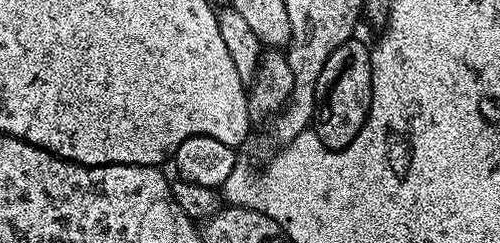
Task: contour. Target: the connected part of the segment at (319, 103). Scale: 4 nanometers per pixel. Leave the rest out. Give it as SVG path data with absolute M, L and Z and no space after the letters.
M351 40L340 44L324 60L324 68L320 71L320 80L316 80L314 93L314 121L312 128L318 134L318 140L333 152L344 149L360 132L366 122L372 100L372 64L370 63L371 47L359 40Z

